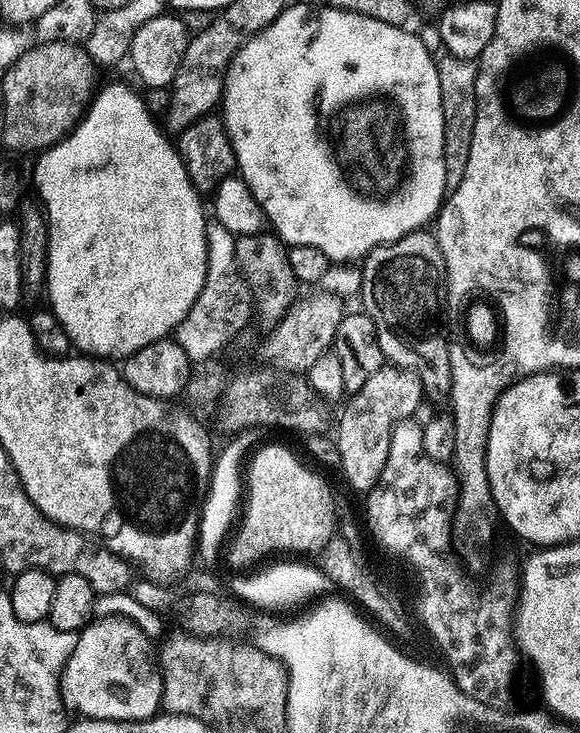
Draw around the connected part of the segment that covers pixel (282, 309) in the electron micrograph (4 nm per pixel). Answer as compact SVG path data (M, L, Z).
M267 231L236 237L236 267L252 291L255 315L260 315L268 326L279 324L298 296L298 281L294 270L290 268L288 248L284 241L279 235Z

